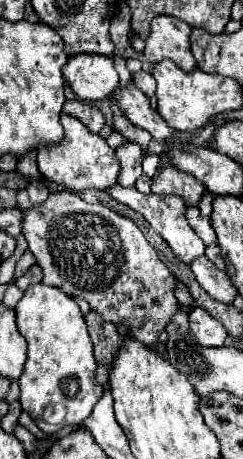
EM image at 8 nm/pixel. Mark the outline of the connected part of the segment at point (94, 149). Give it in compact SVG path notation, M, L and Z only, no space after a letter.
M62 113L60 121L64 127L64 139L58 145L44 145L38 149L38 171L42 177L68 187L70 191L84 191L88 187L106 191L108 187L116 185L120 163L106 139L90 133L90 129L86 129L86 125L82 125L74 115Z

